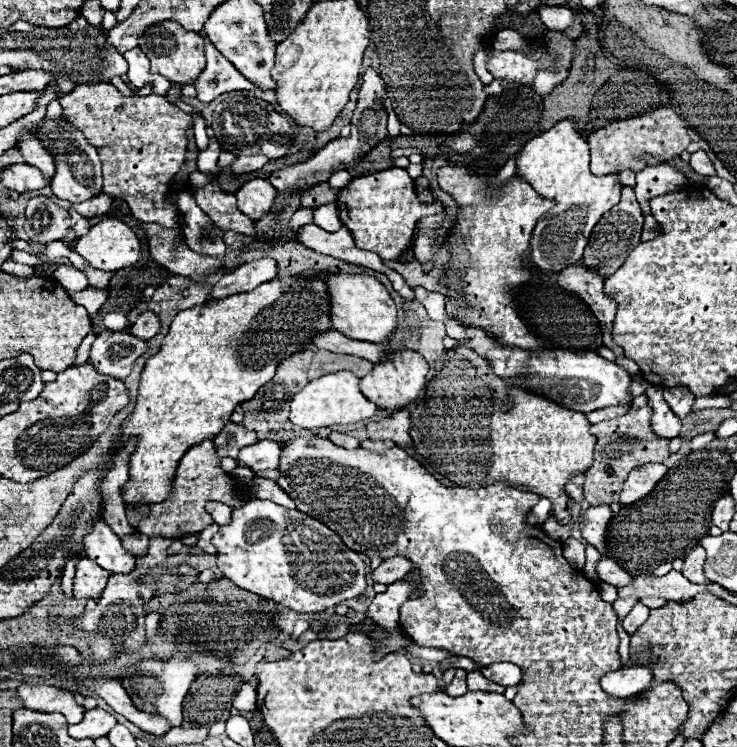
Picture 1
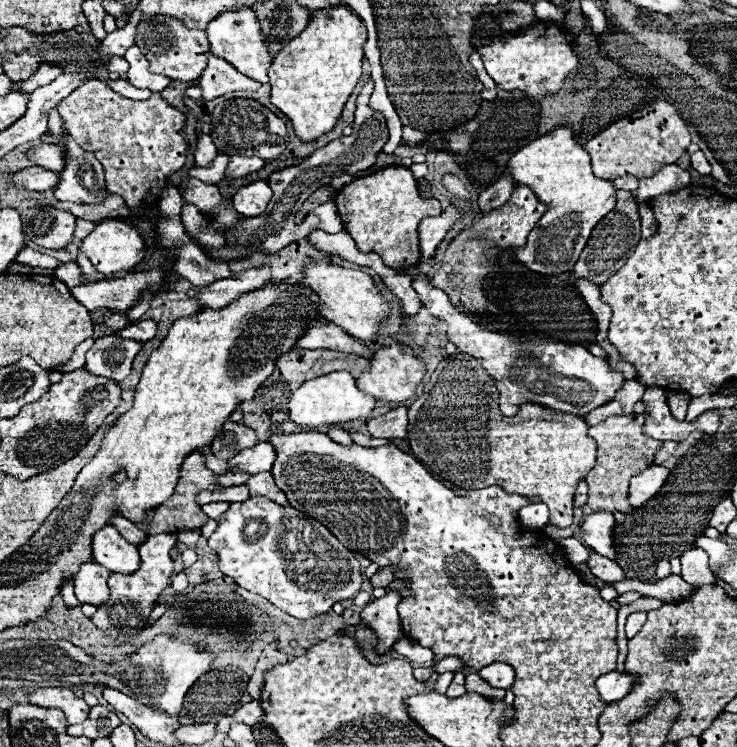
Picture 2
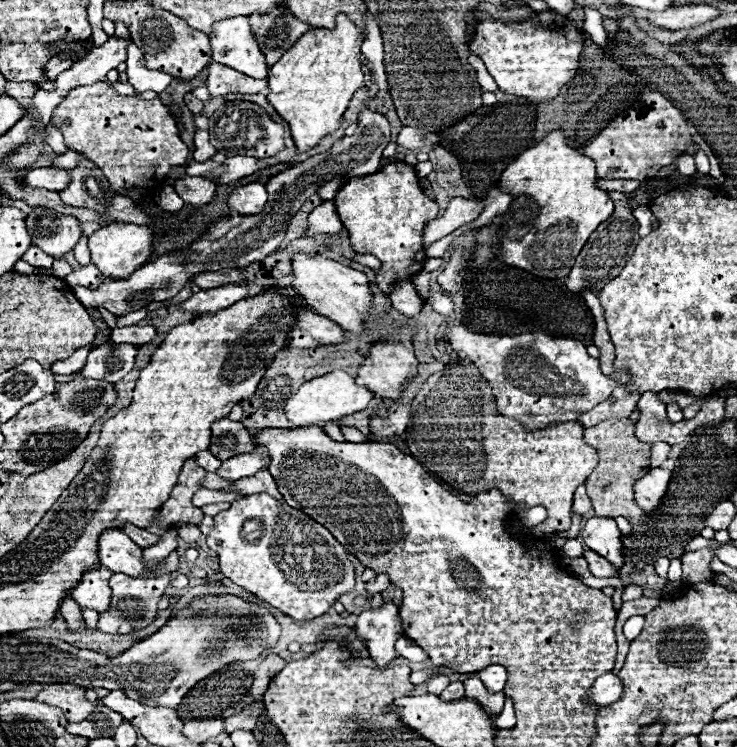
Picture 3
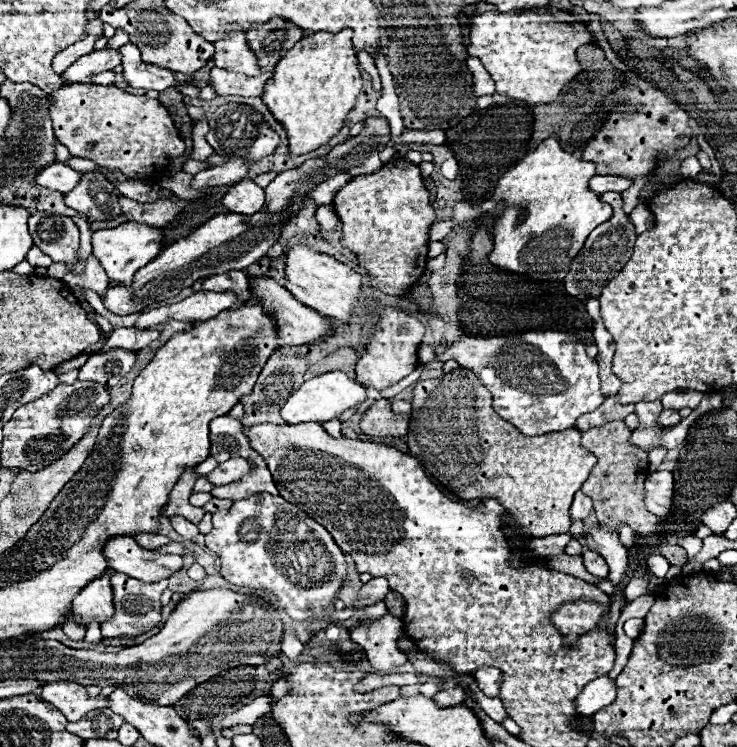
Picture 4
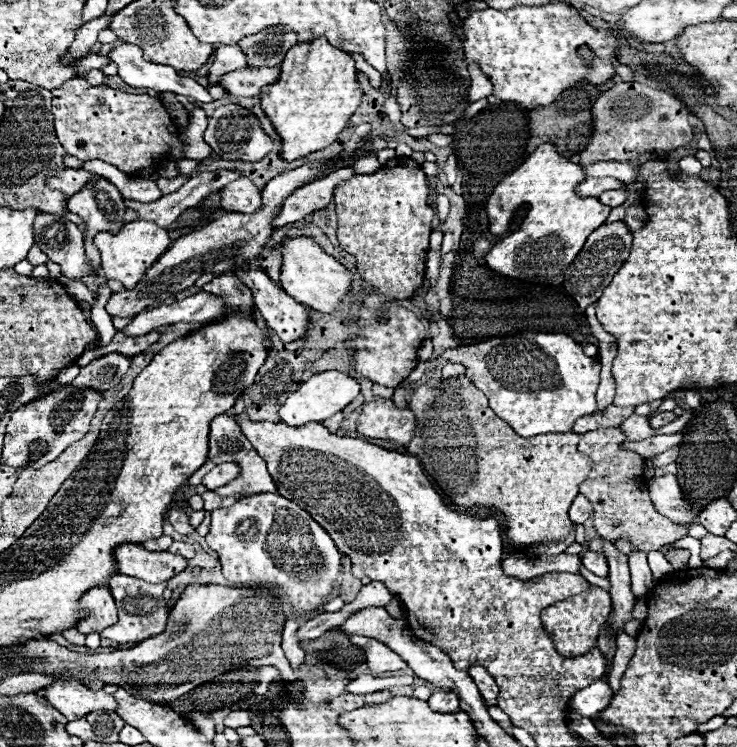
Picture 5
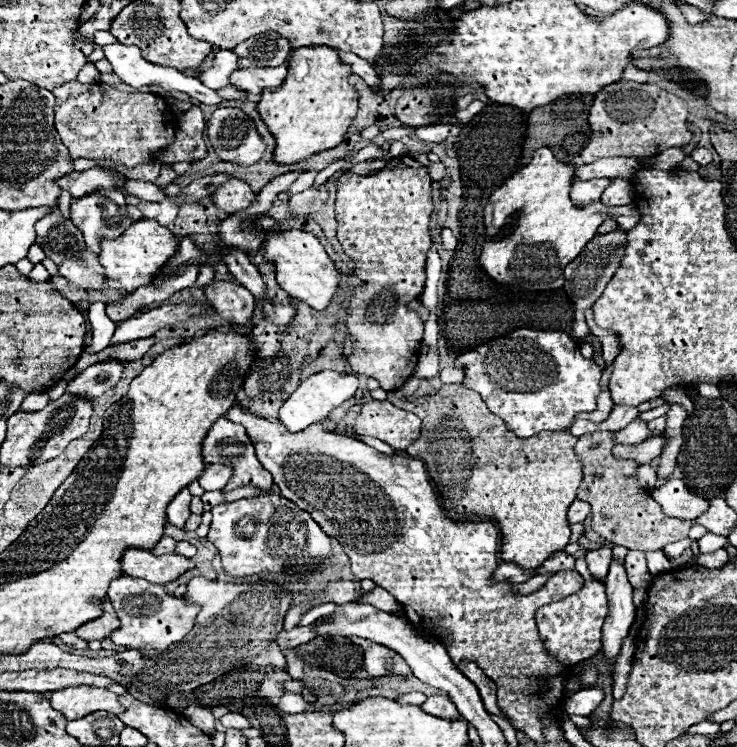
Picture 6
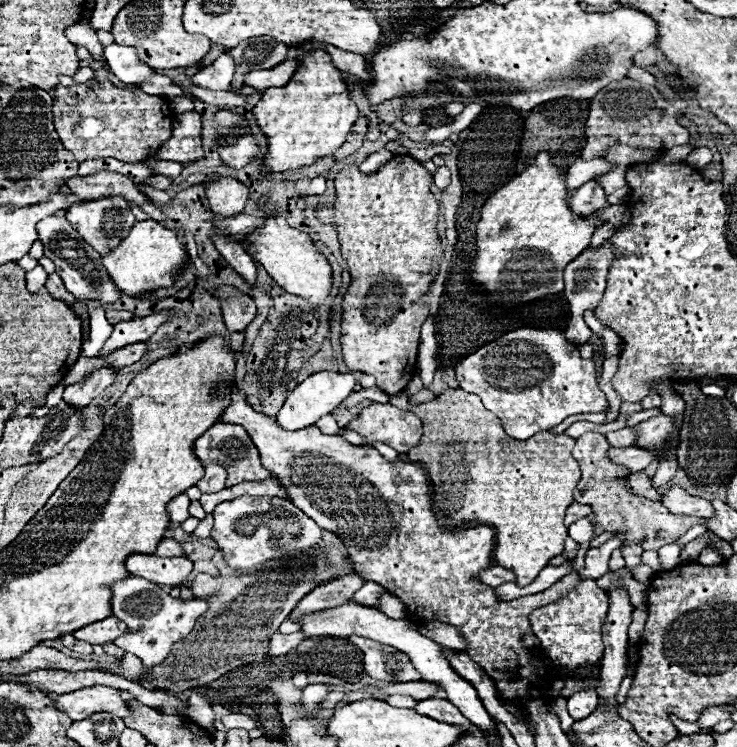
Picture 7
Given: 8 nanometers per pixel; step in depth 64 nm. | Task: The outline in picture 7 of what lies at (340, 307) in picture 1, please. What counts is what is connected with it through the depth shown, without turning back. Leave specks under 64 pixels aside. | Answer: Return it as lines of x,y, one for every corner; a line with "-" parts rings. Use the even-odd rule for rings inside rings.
268,216
264,228
258,228
246,236
246,246
250,248
254,258
264,264
264,268
280,288
308,300
314,306
326,302
332,288
332,268
328,260
318,252
314,240
310,242
310,234
290,228
284,216

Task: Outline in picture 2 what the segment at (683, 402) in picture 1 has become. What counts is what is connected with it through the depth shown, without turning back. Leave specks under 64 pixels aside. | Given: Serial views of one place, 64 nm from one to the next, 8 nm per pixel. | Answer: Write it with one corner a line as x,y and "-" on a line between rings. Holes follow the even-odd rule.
680,390
668,392
668,406
670,406
674,418
684,420
684,418
686,418
686,408
688,408
688,404
690,404
690,396
688,396
686,392
680,392

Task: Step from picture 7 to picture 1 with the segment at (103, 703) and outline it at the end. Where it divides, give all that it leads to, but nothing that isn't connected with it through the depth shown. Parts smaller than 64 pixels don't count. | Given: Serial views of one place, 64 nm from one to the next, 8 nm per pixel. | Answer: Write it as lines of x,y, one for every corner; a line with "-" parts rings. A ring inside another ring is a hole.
22,682
16,690
18,700
28,710
40,710
40,712
60,712
66,716
68,724
78,724
82,720
84,708
76,704
74,694
62,692
56,686
46,684
26,684

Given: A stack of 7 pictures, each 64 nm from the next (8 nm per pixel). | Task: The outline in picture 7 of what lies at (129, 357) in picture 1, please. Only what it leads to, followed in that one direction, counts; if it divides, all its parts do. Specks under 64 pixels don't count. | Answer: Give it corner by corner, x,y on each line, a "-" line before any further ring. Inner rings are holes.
98,368
94,372
90,372
82,382
70,384
64,390
64,400
72,406
88,406
96,396
100,396
106,386
110,386
116,378
116,370
114,368

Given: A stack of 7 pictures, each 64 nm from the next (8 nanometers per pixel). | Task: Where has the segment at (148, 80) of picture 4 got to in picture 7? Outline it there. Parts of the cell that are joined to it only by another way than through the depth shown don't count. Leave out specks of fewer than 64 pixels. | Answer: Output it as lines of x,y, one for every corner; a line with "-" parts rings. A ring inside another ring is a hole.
120,44
104,46
104,58
106,58
110,70
124,84
138,84
138,82
144,82
144,80
148,80
148,78
158,74
154,68
146,66
138,58
134,46
132,48
130,46
120,46
-
190,78
184,80
182,84
174,82
176,86
180,88
186,88
194,98
206,102
206,104
212,104
212,106
244,106
246,104
246,96
236,96
232,92
214,92
214,90
202,90
200,86
196,86

